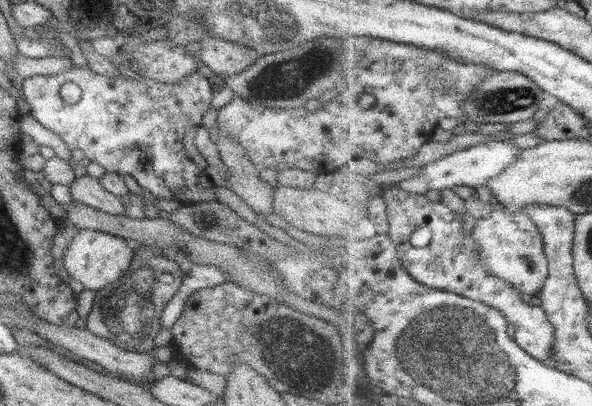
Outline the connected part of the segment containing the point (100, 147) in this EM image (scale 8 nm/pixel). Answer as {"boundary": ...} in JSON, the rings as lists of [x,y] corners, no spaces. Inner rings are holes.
{"boundary":[[[76,67],[57,75],[34,76],[25,79],[19,86],[30,108],[30,115],[45,129],[49,129],[61,138],[67,150],[79,149],[84,157],[103,167],[107,172],[130,175],[147,193],[155,198],[171,199],[181,202],[199,203],[216,200],[215,184],[206,176],[204,170],[197,167],[187,155],[182,145],[183,133],[188,125],[200,127],[203,113],[210,107],[212,86],[205,77],[190,73],[181,77],[173,85],[160,83],[146,78],[127,79],[127,77],[103,77],[87,67]],[[67,82],[74,83],[81,94],[73,104],[66,104],[59,96],[59,88]]]}

